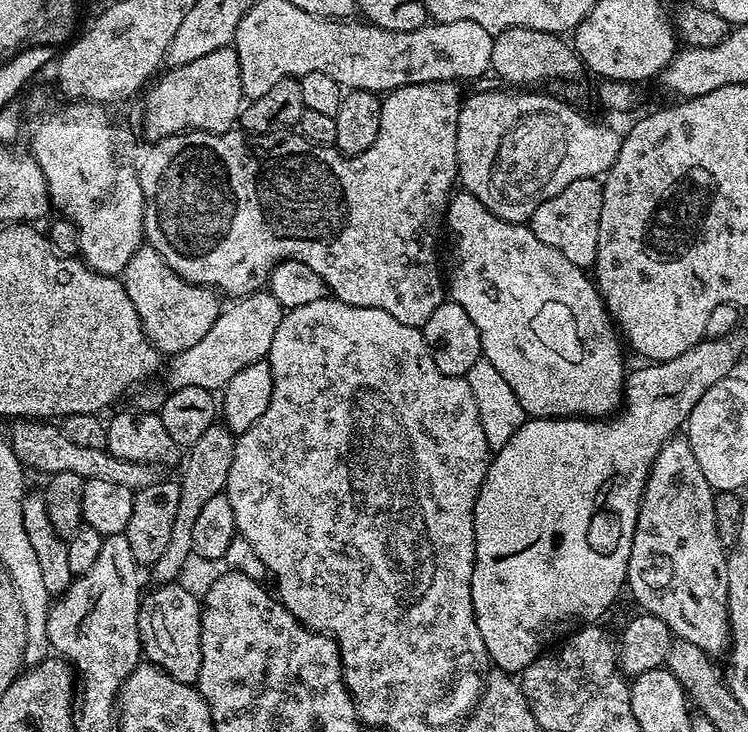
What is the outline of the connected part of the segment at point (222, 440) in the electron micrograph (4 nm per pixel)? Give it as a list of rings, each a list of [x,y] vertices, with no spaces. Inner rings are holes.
[[[217,422],[210,426],[210,430],[202,433],[202,438],[198,438],[198,442],[194,442],[191,448],[187,449],[182,460],[184,473],[178,476],[180,486],[178,514],[174,517],[170,542],[166,545],[166,551],[158,557],[158,562],[150,565],[153,585],[159,586],[179,581],[181,579],[180,571],[187,566],[188,559],[193,559],[194,525],[198,523],[198,514],[202,511],[202,506],[206,506],[206,502],[210,502],[210,498],[221,495],[227,489],[230,465],[234,463],[235,445],[236,436],[233,432],[222,422]]]

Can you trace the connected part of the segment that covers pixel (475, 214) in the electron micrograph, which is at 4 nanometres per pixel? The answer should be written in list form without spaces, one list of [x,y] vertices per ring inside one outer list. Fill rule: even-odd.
[[[463,190],[457,191],[448,202],[446,228],[447,231],[450,230],[456,235],[456,269],[452,272],[452,284],[450,280],[450,298],[458,306],[462,306],[462,310],[466,310],[466,314],[470,314],[470,322],[474,322],[474,326],[478,326],[483,359],[488,360],[490,366],[494,366],[494,370],[498,370],[498,374],[502,374],[502,378],[506,378],[510,390],[514,390],[514,398],[518,398],[518,402],[522,402],[525,417],[550,420],[553,418],[607,418],[613,415],[621,407],[624,399],[625,349],[622,347],[618,329],[612,317],[609,316],[608,310],[604,306],[604,300],[595,283],[590,279],[589,273],[583,268],[574,266],[574,262],[570,262],[565,256],[558,254],[558,250],[546,246],[546,242],[538,242],[538,238],[532,233],[531,227],[527,223],[511,224],[509,220],[498,218],[493,212],[486,210],[486,206],[482,206],[482,202],[478,202],[478,198],[474,198],[474,194]]]

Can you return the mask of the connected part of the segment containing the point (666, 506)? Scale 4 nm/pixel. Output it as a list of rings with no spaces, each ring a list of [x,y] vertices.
[[[677,432],[671,436],[660,448],[656,455],[655,462],[648,474],[647,482],[644,485],[643,497],[640,500],[639,516],[636,519],[635,534],[631,542],[630,561],[627,563],[627,578],[626,588],[631,592],[635,602],[639,605],[638,608],[643,612],[648,612],[654,617],[662,619],[668,629],[671,630],[673,637],[679,640],[686,640],[694,643],[705,653],[711,656],[718,656],[723,649],[729,647],[731,641],[731,632],[729,630],[729,583],[727,581],[728,557],[727,549],[718,538],[717,522],[714,515],[714,496],[715,490],[708,484],[706,476],[702,471],[702,466],[698,463],[698,458],[694,455],[694,450],[690,446],[687,433]]]

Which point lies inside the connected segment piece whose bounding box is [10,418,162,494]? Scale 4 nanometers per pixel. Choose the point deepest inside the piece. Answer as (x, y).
(37, 444)

